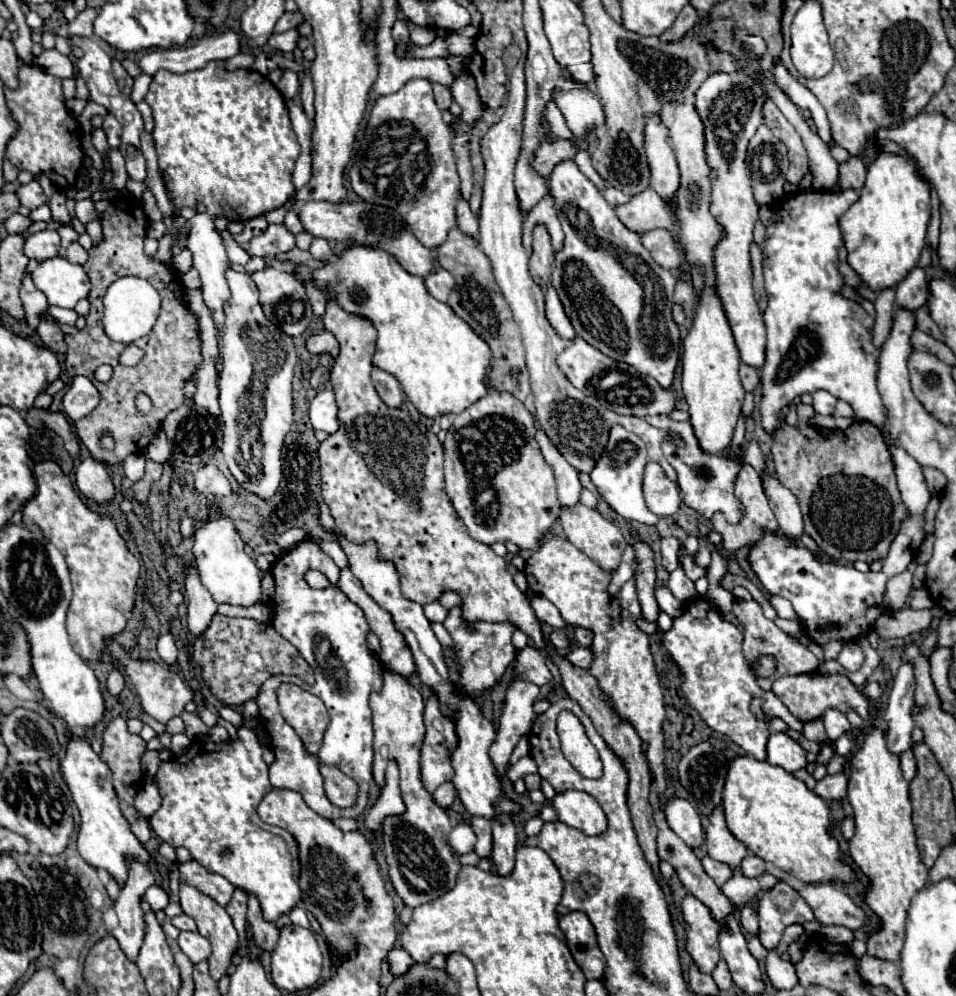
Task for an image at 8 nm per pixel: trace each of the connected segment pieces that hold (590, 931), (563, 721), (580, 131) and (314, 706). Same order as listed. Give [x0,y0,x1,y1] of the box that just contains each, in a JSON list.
[[559,912,605,980],[557,710,603,778],[557,72,605,138],[279,684,329,752]]

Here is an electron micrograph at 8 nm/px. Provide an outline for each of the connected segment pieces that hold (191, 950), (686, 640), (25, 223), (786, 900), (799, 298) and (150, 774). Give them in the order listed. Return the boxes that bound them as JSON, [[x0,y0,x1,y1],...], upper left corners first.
[[179,932,211,964],[663,598,804,760],[5,214,33,234],[759,880,813,950],[761,190,885,434],[143,750,161,782]]

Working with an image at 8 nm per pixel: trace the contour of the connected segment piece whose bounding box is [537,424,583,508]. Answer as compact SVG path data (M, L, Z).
M537 424L537 440L541 444L541 452L547 460L547 464L553 468L555 472L555 480L557 480L557 494L559 494L559 502L565 508L573 508L579 504L579 496L581 496L581 482L577 476L577 470L561 456L561 452L557 452L557 448L553 448L553 444L549 444L549 438L545 436L545 432L541 432L541 426Z

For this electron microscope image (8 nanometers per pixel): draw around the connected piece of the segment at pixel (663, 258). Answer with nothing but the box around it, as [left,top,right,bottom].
[643,228,683,270]

